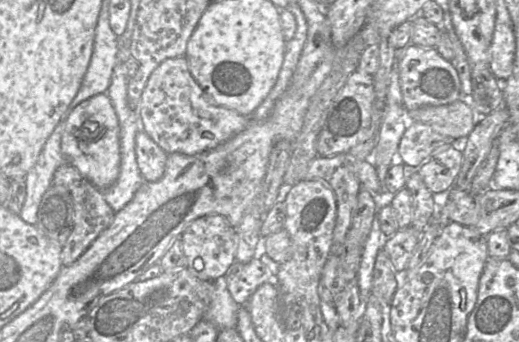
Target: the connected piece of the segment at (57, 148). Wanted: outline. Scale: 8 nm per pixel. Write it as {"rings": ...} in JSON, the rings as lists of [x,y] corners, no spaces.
{"rings":[[[66,121],[58,123],[45,142],[34,166],[25,176],[26,198],[18,216],[26,223],[36,225],[42,196],[51,186],[53,174],[65,161],[61,152],[61,137]]]}

